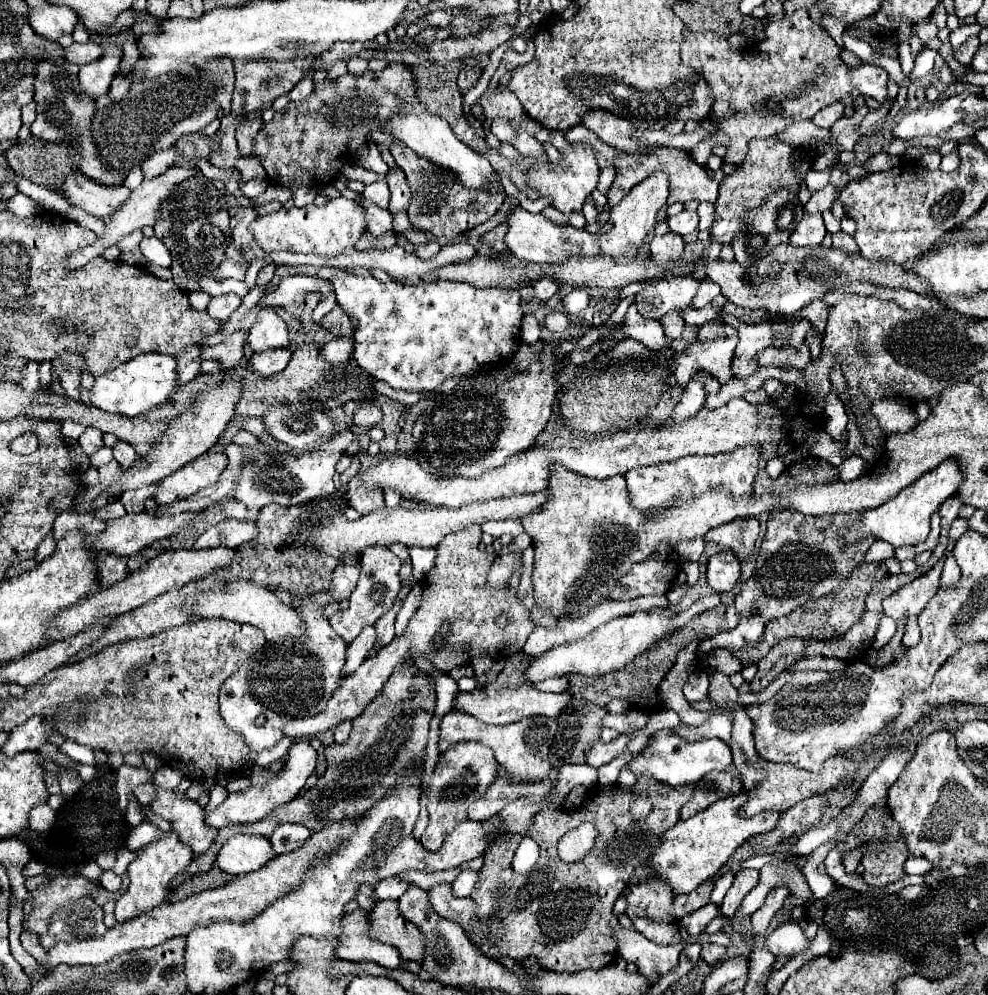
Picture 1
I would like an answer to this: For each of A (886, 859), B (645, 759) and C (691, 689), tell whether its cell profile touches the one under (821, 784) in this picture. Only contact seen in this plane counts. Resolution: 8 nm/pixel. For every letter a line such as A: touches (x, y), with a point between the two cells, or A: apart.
A: apart
B: touches (732, 758)
C: touches (709, 684)

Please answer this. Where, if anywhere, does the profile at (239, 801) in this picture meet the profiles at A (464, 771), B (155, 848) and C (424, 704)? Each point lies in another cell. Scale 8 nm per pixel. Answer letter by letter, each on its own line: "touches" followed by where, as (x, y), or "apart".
A: apart
B: apart
C: touches (261, 819)

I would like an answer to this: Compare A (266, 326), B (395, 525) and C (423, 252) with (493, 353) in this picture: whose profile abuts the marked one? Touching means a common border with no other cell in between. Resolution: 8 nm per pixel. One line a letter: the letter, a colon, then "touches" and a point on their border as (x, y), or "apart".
A: apart
B: apart
C: apart

